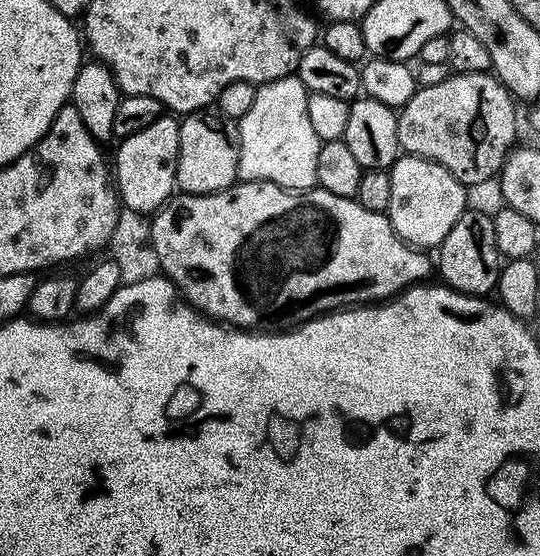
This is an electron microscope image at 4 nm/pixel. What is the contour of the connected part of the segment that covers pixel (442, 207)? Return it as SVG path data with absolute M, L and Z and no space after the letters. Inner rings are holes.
M398 155L392 168L388 169L391 178L391 206L389 221L401 240L406 240L414 248L436 249L447 238L451 226L467 210L465 204L466 185L460 184L443 166L422 156Z

